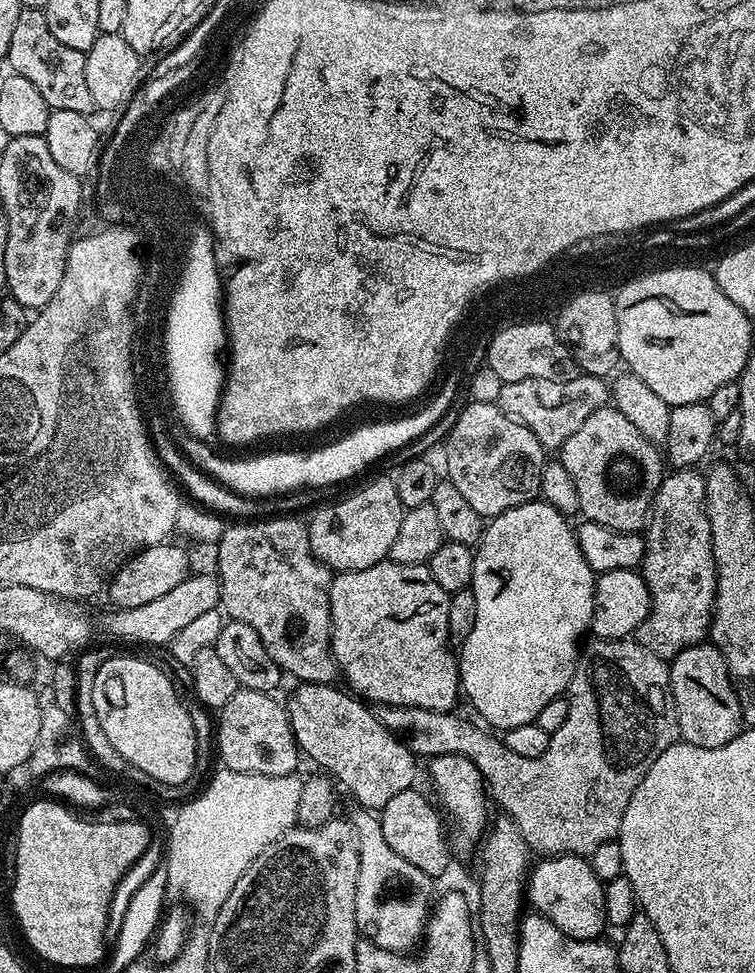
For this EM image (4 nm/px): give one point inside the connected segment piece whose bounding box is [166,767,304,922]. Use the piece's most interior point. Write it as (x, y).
(212, 842)

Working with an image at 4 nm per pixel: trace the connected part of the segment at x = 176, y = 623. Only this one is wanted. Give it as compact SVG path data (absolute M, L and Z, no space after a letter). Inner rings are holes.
M190 574L174 590L162 594L162 598L154 598L154 602L146 602L146 606L134 606L112 611L104 620L104 628L112 636L120 640L129 640L132 644L164 644L171 645L176 635L191 624L199 624L220 604L220 581L215 575L196 576Z

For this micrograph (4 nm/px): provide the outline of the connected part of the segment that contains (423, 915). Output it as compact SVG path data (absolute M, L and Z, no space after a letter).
M356 810L350 816L350 823L358 846L358 886L354 898L356 931L374 946L391 952L411 953L423 941L424 929L428 926L434 903L433 877L422 874L418 866L390 850L375 811Z

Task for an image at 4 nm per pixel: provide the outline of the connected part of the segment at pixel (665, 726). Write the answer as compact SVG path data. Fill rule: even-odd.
M635 639L597 640L583 645L572 681L566 689L568 713L566 722L550 735L546 754L538 758L522 758L504 745L499 735L493 734L479 723L471 724L455 711L431 712L418 706L377 707L376 716L403 740L404 745L417 758L431 758L442 754L458 754L470 758L485 778L491 799L500 806L499 811L513 820L529 849L541 857L583 856L591 857L598 846L616 840L622 826L622 814L630 806L638 782L646 778L646 770L671 744L677 743L680 727L676 721L676 707L668 677L668 664L658 654L646 650Z

